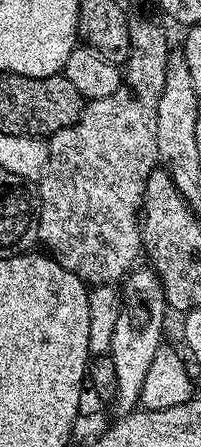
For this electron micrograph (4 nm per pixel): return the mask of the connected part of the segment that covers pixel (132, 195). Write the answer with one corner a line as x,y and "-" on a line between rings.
129,18
128,28
130,29
130,49
128,50
126,66
122,71
120,88
114,93
110,93
110,97
105,99
87,100
78,121
74,121
74,125
70,125
66,129
58,129
58,133
50,136
47,140
48,164
38,180
38,186
40,186
40,195
38,191
39,244
42,247
45,246
43,248
56,263
62,265
64,269
68,269
85,284
92,287
119,282
135,266
136,257
141,254
143,246
140,233
140,217
143,212
144,196
148,190
148,178
150,173
157,170
158,167
158,101
162,97
162,88
166,86
166,65
168,64
170,48
168,48
168,39
164,36
163,29
152,19

